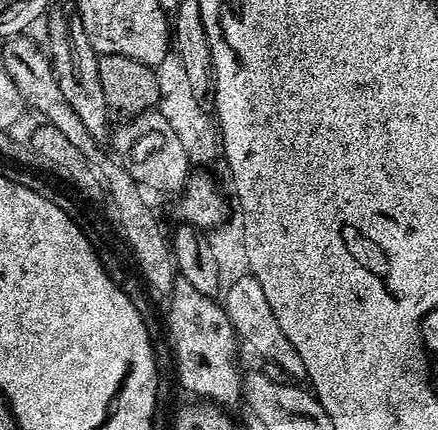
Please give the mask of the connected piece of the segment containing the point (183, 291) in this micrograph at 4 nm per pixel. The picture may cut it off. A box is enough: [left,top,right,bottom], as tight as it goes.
[166,276,243,408]

